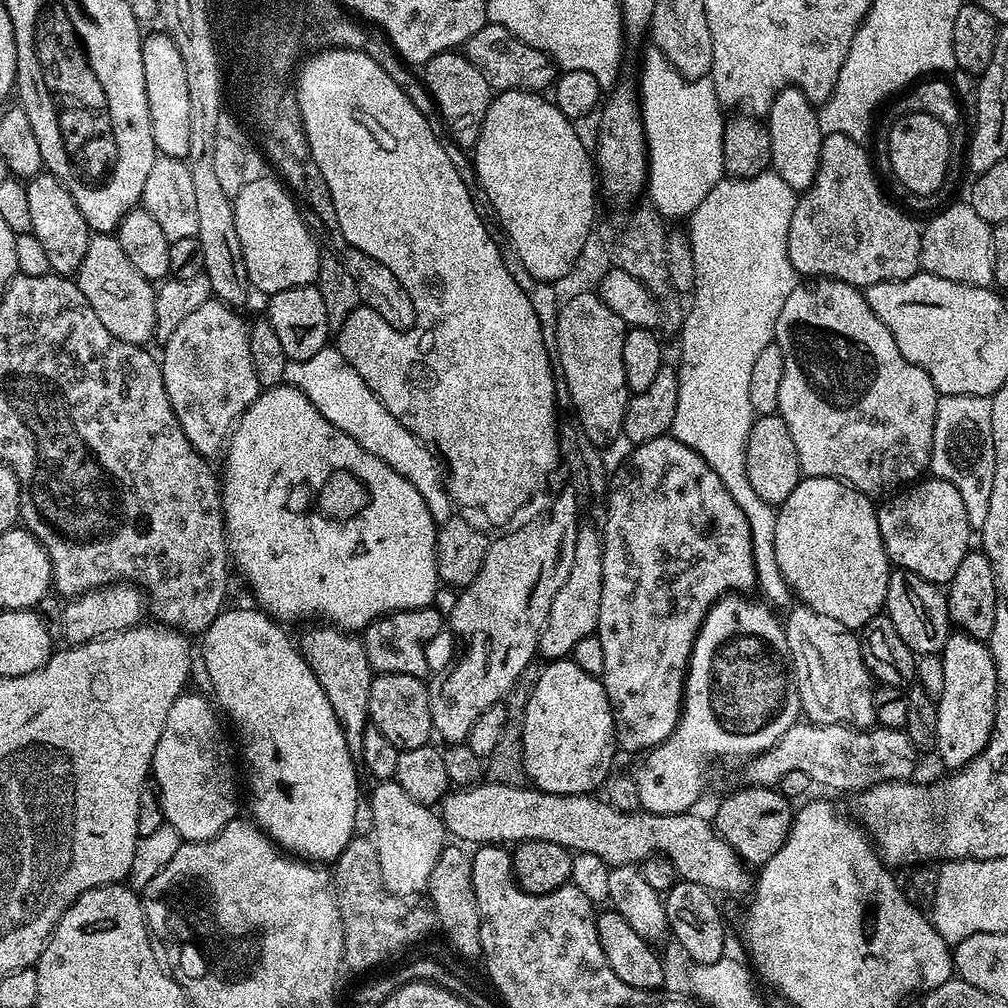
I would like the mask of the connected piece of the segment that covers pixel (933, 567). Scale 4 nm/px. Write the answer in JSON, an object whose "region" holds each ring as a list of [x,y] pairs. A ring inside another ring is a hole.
{"region":[[[924,478],[889,495],[879,505],[876,517],[889,561],[895,567],[910,570],[918,574],[918,578],[926,578],[932,584],[947,585],[970,550],[966,506],[962,506],[958,490],[954,490],[954,486],[945,480]]]}

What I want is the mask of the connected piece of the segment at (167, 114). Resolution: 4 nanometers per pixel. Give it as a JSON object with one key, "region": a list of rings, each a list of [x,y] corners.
{"region":[[[160,32],[145,35],[142,46],[152,133],[159,155],[184,160],[190,150],[190,89],[186,86],[186,66],[182,64],[182,54],[178,54],[178,46],[174,46],[172,37]]]}

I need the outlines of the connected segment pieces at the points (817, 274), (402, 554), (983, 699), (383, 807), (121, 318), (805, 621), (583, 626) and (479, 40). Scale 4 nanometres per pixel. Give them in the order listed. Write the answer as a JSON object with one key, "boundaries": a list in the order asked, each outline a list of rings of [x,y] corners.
{"boundaries":[[[[830,134],[825,136],[822,142],[822,154],[818,158],[818,174],[814,182],[805,192],[799,193],[796,205],[794,206],[794,218],[790,218],[790,234],[788,235],[788,253],[790,262],[794,266],[797,277],[800,278],[827,278],[830,280],[841,280],[847,284],[854,285],[855,288],[865,289],[878,282],[890,282],[891,280],[905,280],[921,271],[920,266],[920,233],[921,225],[915,224],[904,212],[899,212],[886,197],[880,193],[880,184],[876,181],[876,176],[872,173],[872,164],[868,161],[868,156],[864,153],[865,145],[858,140],[851,140],[842,134]]],[[[282,383],[277,388],[266,388],[260,393],[260,397],[254,401],[243,414],[240,420],[232,429],[231,436],[228,437],[226,451],[223,453],[224,460],[224,476],[222,472],[222,499],[224,502],[224,528],[228,531],[228,551],[230,560],[233,565],[240,567],[240,572],[244,575],[244,580],[248,583],[250,591],[256,595],[255,603],[260,611],[268,613],[273,620],[277,622],[285,622],[284,620],[308,620],[304,622],[312,622],[315,616],[325,616],[329,625],[343,628],[345,630],[363,630],[369,624],[373,624],[379,616],[388,616],[392,612],[405,612],[406,610],[414,610],[415,608],[427,608],[432,603],[434,594],[438,587],[438,577],[436,574],[436,534],[438,525],[436,519],[430,514],[430,510],[426,506],[426,498],[422,498],[422,494],[418,494],[418,490],[414,490],[414,486],[410,486],[410,482],[406,482],[406,478],[402,478],[402,474],[398,474],[394,470],[390,470],[390,466],[386,466],[386,462],[382,462],[382,458],[374,458],[374,454],[370,454],[366,450],[362,450],[362,446],[358,446],[358,442],[354,442],[354,438],[350,438],[342,430],[338,430],[338,426],[334,426],[330,422],[326,422],[326,418],[322,418],[322,414],[318,414],[318,410],[314,410],[314,402],[310,402],[310,398],[306,398],[306,394],[302,394],[302,390],[298,390],[294,386]]],[[[963,634],[949,635],[948,640],[944,643],[942,670],[946,674],[946,686],[942,686],[942,694],[939,700],[936,701],[936,709],[938,710],[938,734],[936,735],[936,747],[934,752],[935,755],[940,755],[940,760],[946,767],[952,768],[948,770],[959,770],[965,768],[978,754],[982,754],[982,750],[990,742],[992,731],[994,730],[994,722],[996,721],[996,667],[994,666],[991,647],[989,647],[985,641],[975,640],[973,636],[965,636]]],[[[395,779],[381,780],[375,785],[376,789],[372,792],[372,832],[376,853],[378,854],[378,866],[382,870],[382,882],[386,890],[393,896],[401,898],[416,898],[416,896],[427,889],[430,882],[430,873],[434,871],[434,862],[438,862],[438,854],[446,846],[446,829],[443,819],[436,816],[431,807],[427,804],[414,802],[402,786],[396,784]]],[[[96,234],[89,239],[86,258],[82,260],[82,266],[74,279],[76,285],[82,290],[82,294],[86,294],[86,302],[90,302],[90,306],[94,306],[94,314],[98,314],[102,326],[106,326],[106,330],[110,330],[110,334],[114,334],[114,338],[118,338],[122,342],[144,346],[149,343],[148,339],[151,341],[155,337],[156,288],[153,281],[138,274],[134,262],[130,262],[130,258],[126,258],[126,250],[122,250],[115,235]]],[[[796,606],[788,614],[788,620],[783,621],[784,633],[790,646],[792,678],[796,682],[801,713],[813,724],[873,727],[874,681],[864,664],[857,633],[842,626],[842,622],[834,622],[834,618],[826,618],[826,614],[818,614],[818,610]]],[[[581,523],[576,530],[574,546],[574,562],[570,566],[570,574],[566,574],[566,582],[562,582],[562,590],[554,594],[554,602],[550,602],[550,614],[544,623],[540,635],[539,655],[545,661],[563,660],[571,653],[577,642],[593,635],[598,622],[598,610],[602,606],[602,554],[604,553],[604,537],[601,529],[592,524]]],[[[484,24],[482,30],[478,30],[478,34],[474,34],[474,38],[470,38],[467,44],[463,45],[462,51],[471,64],[484,73],[489,88],[496,92],[522,90],[543,93],[556,83],[558,69],[548,55],[522,42],[500,24]]]]}

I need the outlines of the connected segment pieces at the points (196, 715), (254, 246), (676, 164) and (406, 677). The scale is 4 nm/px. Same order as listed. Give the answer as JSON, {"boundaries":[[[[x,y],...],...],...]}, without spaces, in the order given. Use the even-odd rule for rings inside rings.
{"boundaries":[[[[188,690],[170,706],[166,726],[162,726],[162,738],[158,738],[152,759],[150,776],[158,782],[164,819],[178,830],[184,842],[214,838],[238,816],[232,752],[220,725],[221,717],[213,701],[205,696]]],[[[249,178],[232,202],[234,226],[242,246],[249,285],[263,294],[315,285],[320,274],[321,245],[316,245],[310,229],[296,209],[293,193],[279,179]]],[[[655,46],[649,47],[644,56],[638,96],[648,143],[646,196],[652,199],[651,207],[661,216],[687,218],[725,175],[722,158],[725,109],[720,107],[711,79],[685,80]]],[[[380,674],[370,686],[368,719],[371,727],[382,730],[386,739],[394,742],[401,752],[414,750],[433,739],[434,729],[430,718],[428,684],[421,677],[410,674]]]]}

